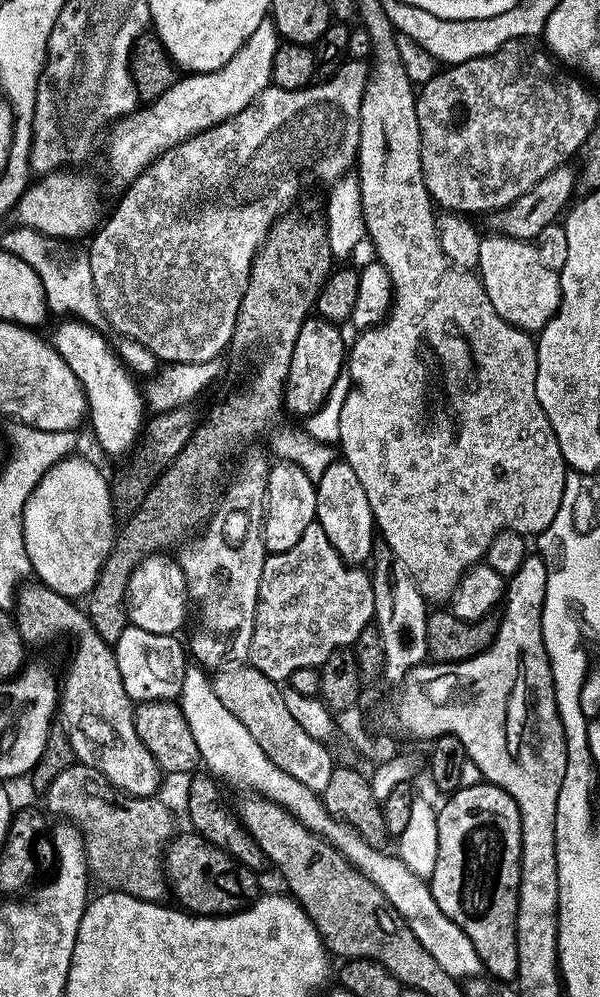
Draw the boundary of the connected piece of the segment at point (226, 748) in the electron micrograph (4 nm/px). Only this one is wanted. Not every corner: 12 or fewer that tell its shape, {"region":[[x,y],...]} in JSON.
{"region":[[205,669],[178,703],[203,767],[273,800],[331,842],[446,974],[484,967],[465,931],[399,856],[368,845],[266,758]]}

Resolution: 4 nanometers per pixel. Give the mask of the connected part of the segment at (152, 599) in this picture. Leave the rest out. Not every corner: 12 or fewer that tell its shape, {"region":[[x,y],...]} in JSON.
{"region":[[147,556],[127,584],[131,625],[175,635],[188,587],[179,561]]}

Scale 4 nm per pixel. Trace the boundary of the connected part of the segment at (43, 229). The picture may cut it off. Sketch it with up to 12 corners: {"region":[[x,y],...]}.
{"region":[[57,170],[29,183],[15,223],[44,237],[97,227],[92,180]]}

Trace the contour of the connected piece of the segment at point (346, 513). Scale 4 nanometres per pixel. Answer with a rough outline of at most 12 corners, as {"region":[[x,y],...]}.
{"region":[[348,463],[317,477],[316,523],[353,566],[373,555],[375,520]]}

